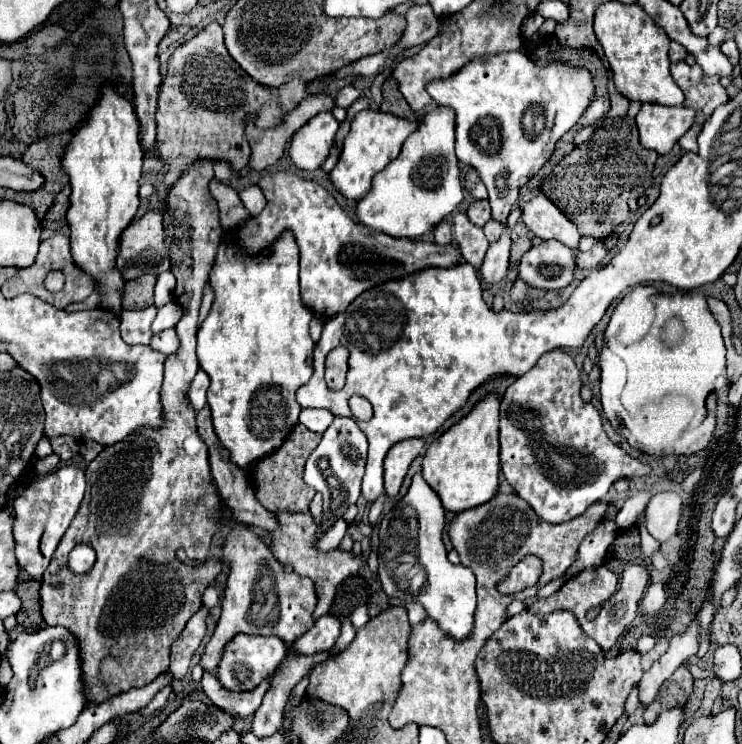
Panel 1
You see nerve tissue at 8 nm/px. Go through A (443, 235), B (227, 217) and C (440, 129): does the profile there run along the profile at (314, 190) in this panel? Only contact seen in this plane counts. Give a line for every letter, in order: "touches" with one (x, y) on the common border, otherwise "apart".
A: touches (442, 245)
B: touches (241, 224)
C: touches (383, 232)

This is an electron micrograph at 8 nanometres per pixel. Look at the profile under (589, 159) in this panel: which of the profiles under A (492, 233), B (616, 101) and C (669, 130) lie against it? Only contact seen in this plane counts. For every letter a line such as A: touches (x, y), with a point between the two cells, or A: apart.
A: apart
B: touches (616, 117)
C: touches (641, 143)

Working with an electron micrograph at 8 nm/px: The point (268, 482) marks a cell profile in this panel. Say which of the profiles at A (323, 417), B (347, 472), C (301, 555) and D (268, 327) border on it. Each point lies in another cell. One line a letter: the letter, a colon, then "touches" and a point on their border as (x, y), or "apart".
A: touches (309, 429)
B: touches (304, 465)
C: touches (291, 511)
D: touches (274, 449)

